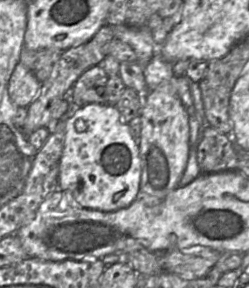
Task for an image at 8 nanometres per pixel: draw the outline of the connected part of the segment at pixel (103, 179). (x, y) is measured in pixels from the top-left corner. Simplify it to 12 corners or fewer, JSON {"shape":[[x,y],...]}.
{"shape":[[113,105],[65,121],[58,189],[114,212],[138,196],[139,144]]}

